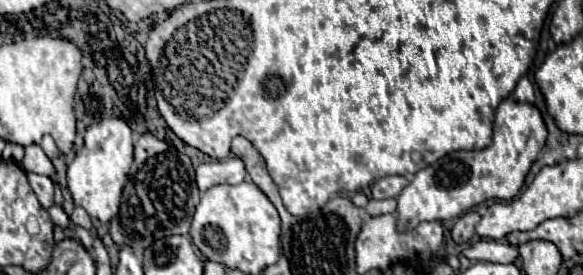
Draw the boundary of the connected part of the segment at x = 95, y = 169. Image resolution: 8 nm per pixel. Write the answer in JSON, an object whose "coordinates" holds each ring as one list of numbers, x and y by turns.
{"coordinates":[[101,119,87,127,85,145,77,151,67,167,67,185,73,201,81,205,93,219,107,223,117,215,121,191,133,163,133,131,125,119]]}

